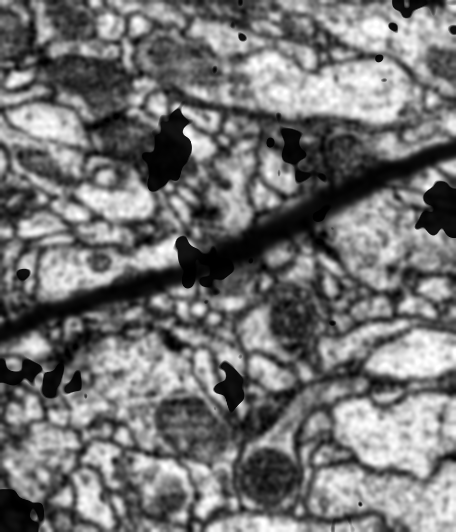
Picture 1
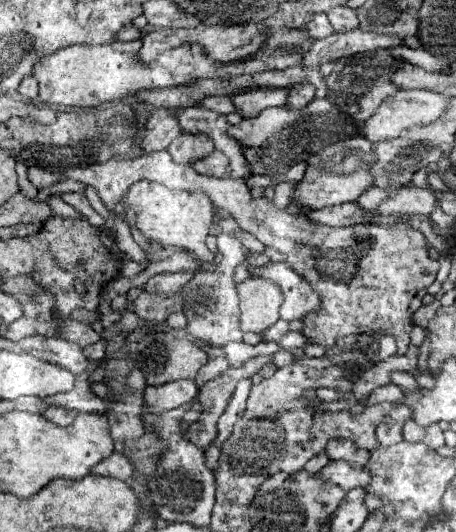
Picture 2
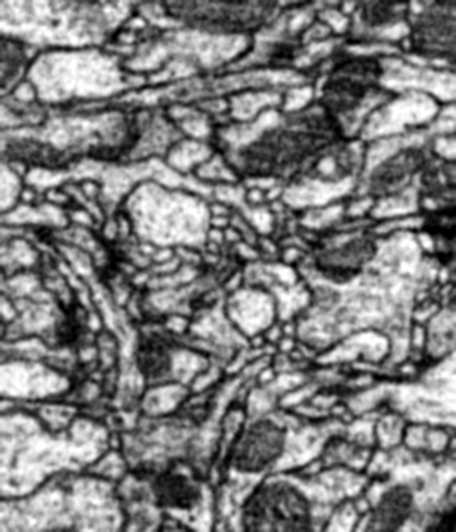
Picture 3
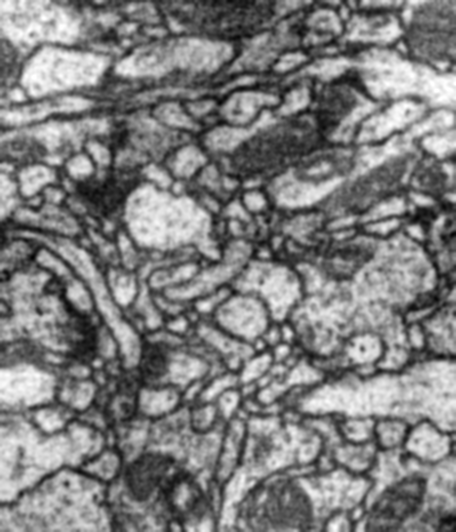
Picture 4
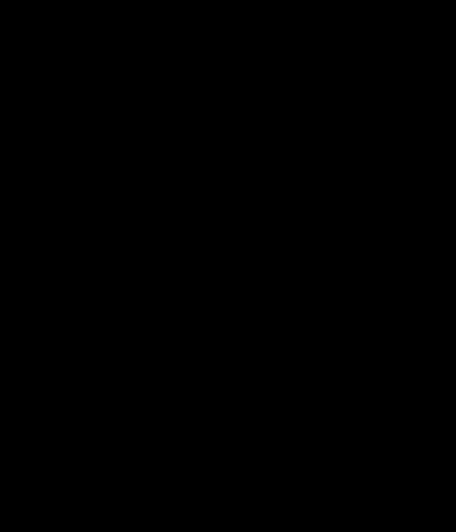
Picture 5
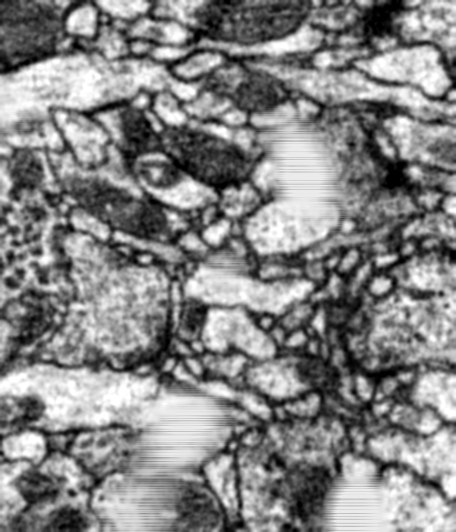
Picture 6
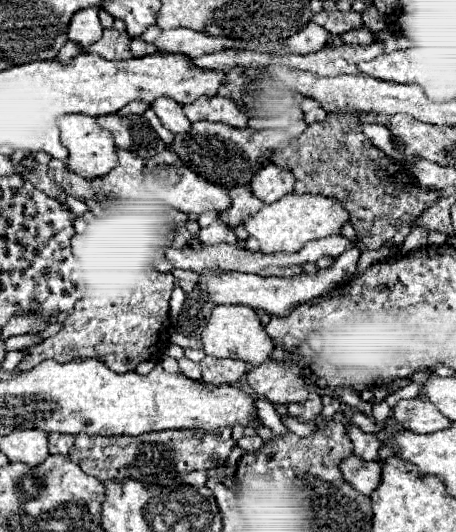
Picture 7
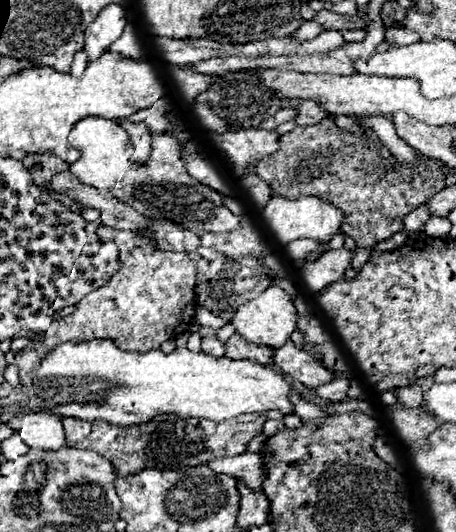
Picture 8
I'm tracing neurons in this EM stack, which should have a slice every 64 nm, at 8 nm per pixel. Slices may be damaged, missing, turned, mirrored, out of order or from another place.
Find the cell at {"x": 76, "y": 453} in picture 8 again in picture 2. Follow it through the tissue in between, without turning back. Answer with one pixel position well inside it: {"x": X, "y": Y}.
{"x": 409, "y": 478}

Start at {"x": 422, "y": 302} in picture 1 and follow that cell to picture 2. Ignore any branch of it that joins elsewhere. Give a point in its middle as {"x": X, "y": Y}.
{"x": 38, "y": 319}

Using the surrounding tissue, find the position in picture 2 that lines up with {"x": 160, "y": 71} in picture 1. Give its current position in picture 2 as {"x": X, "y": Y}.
{"x": 300, "y": 61}

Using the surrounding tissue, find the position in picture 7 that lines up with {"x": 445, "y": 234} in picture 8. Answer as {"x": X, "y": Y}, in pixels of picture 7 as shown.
{"x": 450, "y": 240}

